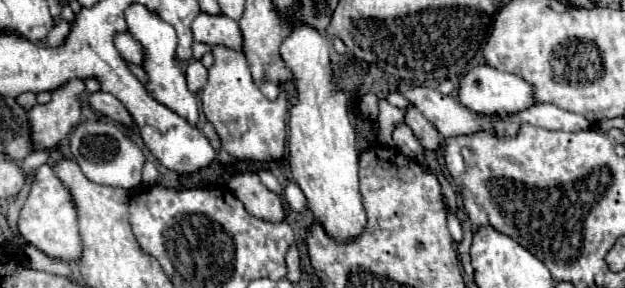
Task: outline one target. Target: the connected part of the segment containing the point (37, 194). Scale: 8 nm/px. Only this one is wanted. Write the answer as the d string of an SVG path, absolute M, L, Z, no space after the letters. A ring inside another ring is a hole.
M41 165L37 169L37 177L33 179L31 191L25 199L25 207L21 209L21 233L29 245L37 247L53 261L77 261L83 255L77 207L73 203L71 191L61 183L49 165Z

